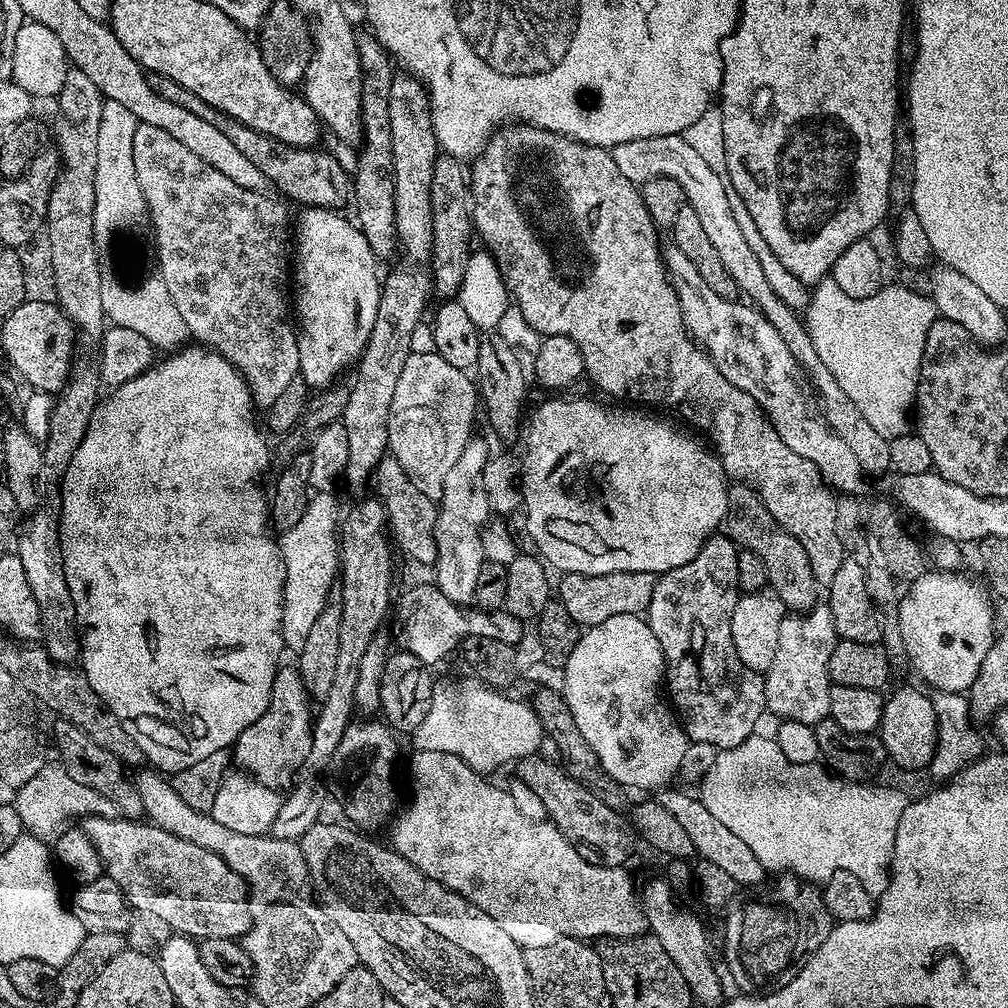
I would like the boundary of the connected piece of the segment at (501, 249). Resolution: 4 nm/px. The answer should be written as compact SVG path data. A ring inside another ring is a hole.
M512 122L507 126L501 127L492 133L492 139L488 141L488 145L484 147L483 152L475 157L470 164L470 211L472 214L472 223L474 232L477 237L484 239L487 251L490 253L496 265L500 268L501 275L504 276L504 284L509 290L511 299L514 301L515 307L522 310L522 314L526 318L526 322L530 322L530 326L534 326L534 330L539 332L541 337L545 336L565 336L570 338L570 342L574 342L574 346L578 346L578 350L582 350L582 362L587 379L592 379L602 391L608 396L613 396L616 402L635 402L640 406L648 406L644 404L657 404L660 408L669 408L672 412L677 412L684 420L689 420L696 428L701 428L706 435L709 436L711 447L717 456L720 457L720 465L724 468L725 477L729 481L739 482L748 485L757 492L762 498L762 502L766 506L766 510L770 510L770 514L774 514L774 518L782 525L782 527L790 534L794 534L794 538L798 538L798 542L802 542L802 546L806 550L806 554L810 558L810 570L814 570L814 578L817 585L826 586L833 578L834 573L838 570L838 566L842 566L842 562L846 559L845 548L842 539L838 538L835 533L835 514L838 503L837 497L834 495L833 489L824 481L823 475L819 473L818 466L812 462L802 458L799 454L794 454L782 438L778 436L778 431L767 419L764 411L759 408L758 402L751 397L750 393L744 393L738 386L732 385L722 376L716 369L715 362L711 359L704 348L700 347L689 336L689 332L684 328L683 315L680 313L678 294L669 280L668 271L664 265L662 255L662 241L660 242L656 223L650 218L650 214L646 210L646 206L640 197L640 190L637 185L631 184L624 175L618 170L618 166L614 166L614 158L611 151L607 148L598 148L584 144L581 140L574 140L571 136L564 136L561 132L551 132L545 128L535 128L533 124L525 124L523 122ZM562 200L562 204L566 204L568 210L576 210L578 214L584 214L586 218L590 218L588 222L606 222L606 230L610 230L610 254L614 254L614 266L600 266L598 268L598 276L590 276L590 280L586 280L586 284L582 284L578 290L552 290L556 282L552 282L552 278L548 276L548 268L546 268L546 260L540 256L542 252L534 252L536 244L532 238L528 238L528 232L524 230L524 226L518 222L516 226L508 226L508 222L512 224L512 220L516 218L516 214L540 214L542 208L546 212L546 208L554 208L554 204Z

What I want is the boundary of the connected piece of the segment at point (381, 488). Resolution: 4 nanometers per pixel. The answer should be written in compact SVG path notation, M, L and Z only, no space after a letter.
M390 454L385 455L374 470L372 486L373 489L376 488L377 497L384 505L386 520L398 548L398 543L400 543L401 550L410 559L417 560L420 564L428 564L428 566L435 565L437 501L426 498L426 494L422 494L422 490L414 486L406 470L402 470L400 463Z

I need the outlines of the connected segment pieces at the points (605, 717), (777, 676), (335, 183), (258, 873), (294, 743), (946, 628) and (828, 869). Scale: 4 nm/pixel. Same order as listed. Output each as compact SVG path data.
M622 614L606 618L606 622L601 624L591 625L581 635L578 646L574 646L574 654L570 654L568 663L562 669L562 675L562 695L574 716L574 721L612 778L628 790L661 790L667 789L673 783L671 780L675 781L679 777L682 754L685 753L690 741L673 709L666 700L664 705L664 700L660 697L660 688L662 692L662 681L666 676L664 655L662 646L658 638L654 638L654 630L650 630L647 619Z
M817 603L815 608L803 614L785 615L774 662L764 676L764 703L769 713L773 712L780 720L806 722L813 726L820 720L829 719L830 690L833 685L833 680L829 676L830 656L837 641L838 637L827 603Z
M149 75L148 82L153 91L161 95L162 98L169 99L170 102L176 102L179 106L184 106L186 110L190 110L191 113L196 114L203 121L210 122L215 129L222 130L227 138L234 142L235 149L243 157L248 158L250 162L254 162L258 170L265 175L267 183L281 192L279 195L285 201L293 200L296 204L304 204L305 209L326 208L329 210L343 209L342 206L347 200L349 203L349 169L347 172L330 153L316 152L315 147L295 148L289 144L278 142L258 130L250 130L250 126L230 118L225 112L219 112L214 106L202 102L202 98L198 98L198 94L190 94L190 90L186 90L186 86L178 86L178 82L174 82L165 76Z
M144 766L135 774L134 783L142 802L144 816L162 830L174 834L178 838L186 838L186 842L194 842L206 850L216 852L228 866L239 874L246 882L252 880L308 880L308 867L299 843L294 840L279 840L271 834L251 836L238 834L234 830L222 826L207 812L194 810L171 786L171 783L157 769Z
M295 667L277 668L267 710L254 723L246 726L246 730L242 730L242 734L236 739L235 763L237 760L244 767L241 769L253 780L262 782L262 786L277 790L291 789L300 768L308 761L310 750L314 747L312 716L314 720L314 704L299 671Z
M928 570L909 583L906 588L908 593L905 591L900 596L900 620L907 663L926 683L933 684L933 689L941 692L967 693L974 678L978 678L982 658L986 658L992 641L998 635L998 623L996 624L995 618L992 617L993 597L989 589L983 583L975 584L970 577L963 576L962 573L960 570Z
M753 734L749 736L746 742L742 742L733 748L726 748L720 750L714 760L714 766L705 774L704 779L698 784L698 797L699 800L705 804L706 809L714 814L715 818L723 824L774 824L774 834L778 840L782 840L782 844L786 842L786 874L800 877L805 882L811 882L817 886L823 885L825 880L831 878L833 874L839 869L838 862L842 861L842 857L846 855L848 844L852 842L861 841L863 839L871 841L885 841L888 838L896 836L896 827L898 826L898 818L906 810L906 806L910 803L910 796L907 796L900 788L871 788L868 782L853 782L833 774L831 771L825 770L823 767L816 764L795 764L786 758L786 754L782 754L782 750L776 744L775 739L769 738L768 740L761 734Z

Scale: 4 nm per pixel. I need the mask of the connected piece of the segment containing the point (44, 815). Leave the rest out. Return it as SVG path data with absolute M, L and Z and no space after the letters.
M60 762L45 763L42 770L38 770L38 774L34 774L34 778L30 778L30 782L26 782L20 788L16 789L16 799L14 801L20 820L24 823L24 832L30 836L37 836L39 840L45 842L55 842L64 829L69 827L70 822L75 816L79 818L87 818L89 816L112 816L114 812L113 804L111 804L102 794L90 789L88 786L82 786L76 779L70 778L63 765Z

